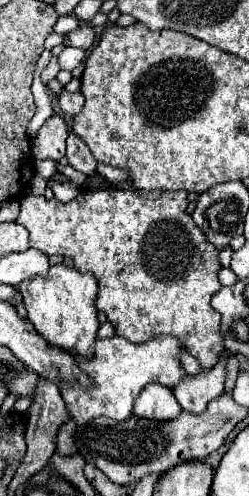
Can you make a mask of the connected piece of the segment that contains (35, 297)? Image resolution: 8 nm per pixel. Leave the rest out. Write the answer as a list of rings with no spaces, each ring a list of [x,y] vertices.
[[[64,264],[58,266],[50,266],[46,276],[36,276],[32,280],[26,280],[18,286],[24,306],[28,310],[28,320],[34,324],[36,332],[52,346],[58,346],[66,352],[74,352],[80,354],[82,358],[92,358],[94,356],[94,342],[96,342],[96,330],[100,326],[98,322],[98,310],[94,306],[94,298],[96,298],[96,278],[92,274],[80,274],[74,268],[66,268]]]

